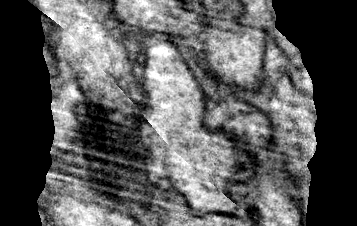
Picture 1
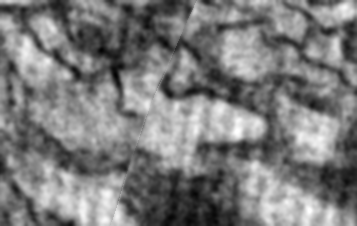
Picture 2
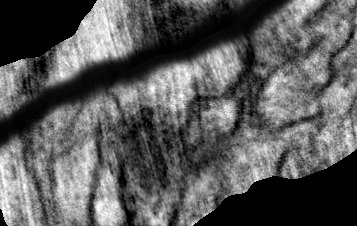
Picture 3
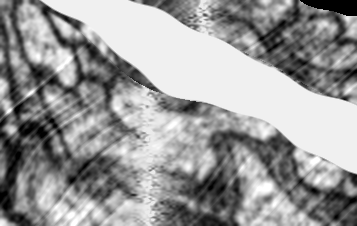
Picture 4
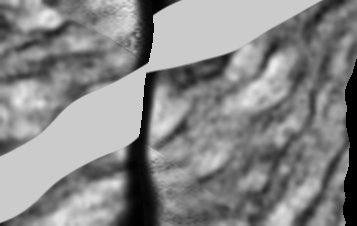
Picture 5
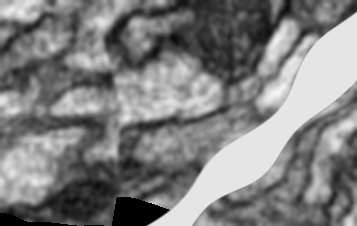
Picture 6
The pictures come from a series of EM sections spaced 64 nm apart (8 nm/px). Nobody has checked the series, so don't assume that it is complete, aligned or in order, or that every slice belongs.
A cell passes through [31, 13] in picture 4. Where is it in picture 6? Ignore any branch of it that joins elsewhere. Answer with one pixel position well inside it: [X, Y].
[279, 97]

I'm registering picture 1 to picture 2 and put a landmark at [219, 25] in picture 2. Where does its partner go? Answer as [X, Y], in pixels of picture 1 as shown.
[265, 67]

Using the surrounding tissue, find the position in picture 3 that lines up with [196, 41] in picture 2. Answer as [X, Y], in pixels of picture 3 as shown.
[244, 133]

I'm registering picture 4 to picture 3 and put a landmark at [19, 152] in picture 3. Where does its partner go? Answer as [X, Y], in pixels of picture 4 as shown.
[0, 76]

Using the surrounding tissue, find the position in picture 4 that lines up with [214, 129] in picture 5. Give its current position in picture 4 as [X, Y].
[86, 118]

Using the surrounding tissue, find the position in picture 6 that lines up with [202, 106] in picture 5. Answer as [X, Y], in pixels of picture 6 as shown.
[247, 98]

